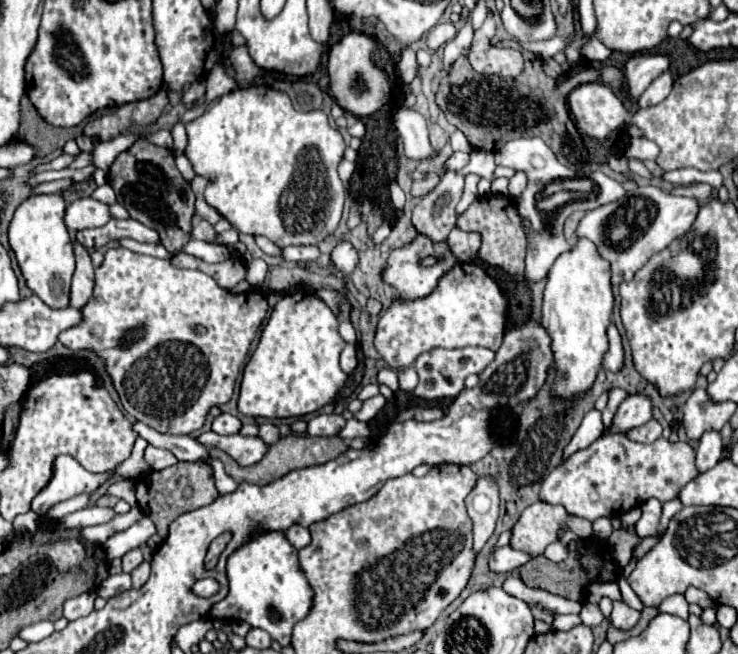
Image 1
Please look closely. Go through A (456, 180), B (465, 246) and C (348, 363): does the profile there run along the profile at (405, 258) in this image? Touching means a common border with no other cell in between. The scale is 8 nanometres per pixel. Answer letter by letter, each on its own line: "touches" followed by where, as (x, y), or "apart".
A: touches (431, 238)
B: touches (452, 252)
C: apart

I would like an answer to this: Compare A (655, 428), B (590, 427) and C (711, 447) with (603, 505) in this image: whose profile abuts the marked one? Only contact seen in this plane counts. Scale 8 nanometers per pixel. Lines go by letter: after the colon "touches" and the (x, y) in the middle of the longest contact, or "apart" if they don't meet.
A: touches (641, 442)
B: touches (585, 447)
C: touches (695, 463)

